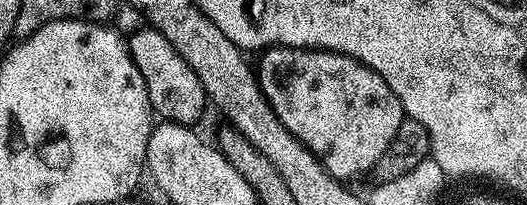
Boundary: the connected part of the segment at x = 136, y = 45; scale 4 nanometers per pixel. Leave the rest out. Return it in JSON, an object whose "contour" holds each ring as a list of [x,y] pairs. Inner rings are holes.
{"contour":[[[151,28],[143,29],[134,31],[132,35],[129,33],[126,41],[130,56],[148,89],[148,99],[153,111],[163,121],[195,127],[195,122],[203,116],[204,106],[207,107],[209,101],[198,76],[194,76],[194,68],[190,68],[190,64],[186,64],[186,60],[182,60],[182,56],[174,52],[174,44],[170,44],[170,40],[162,36],[162,32]]]}

